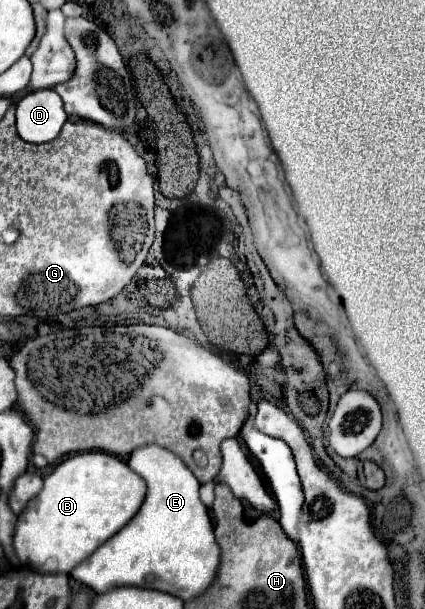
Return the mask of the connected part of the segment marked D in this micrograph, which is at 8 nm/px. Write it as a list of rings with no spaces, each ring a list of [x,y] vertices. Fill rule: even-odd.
[[[27,94],[17,104],[17,132],[31,144],[57,138],[67,114],[59,94]]]

